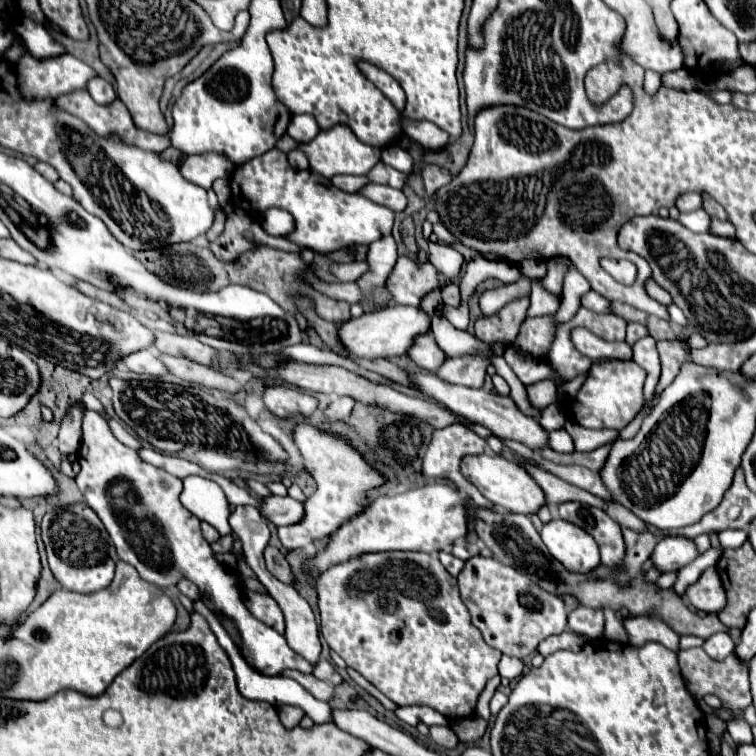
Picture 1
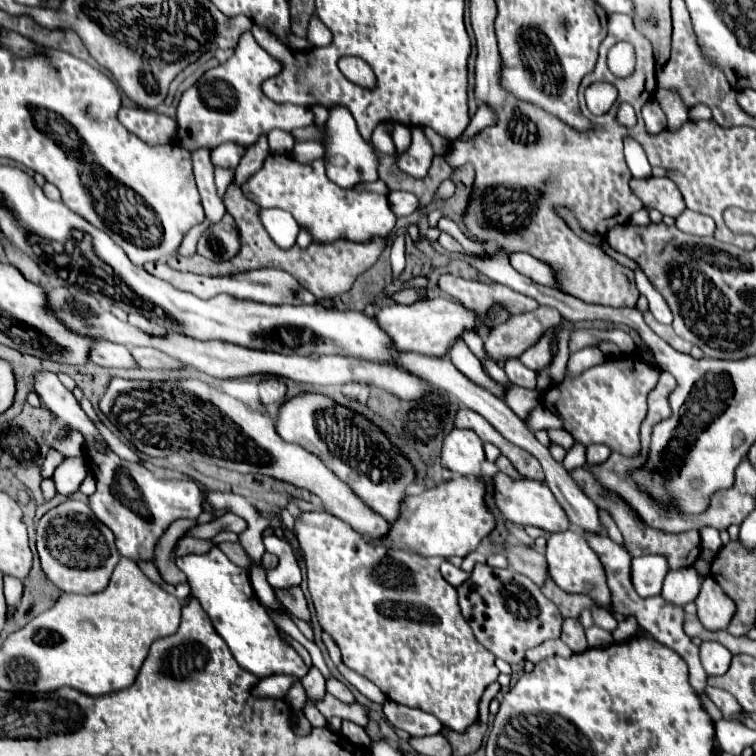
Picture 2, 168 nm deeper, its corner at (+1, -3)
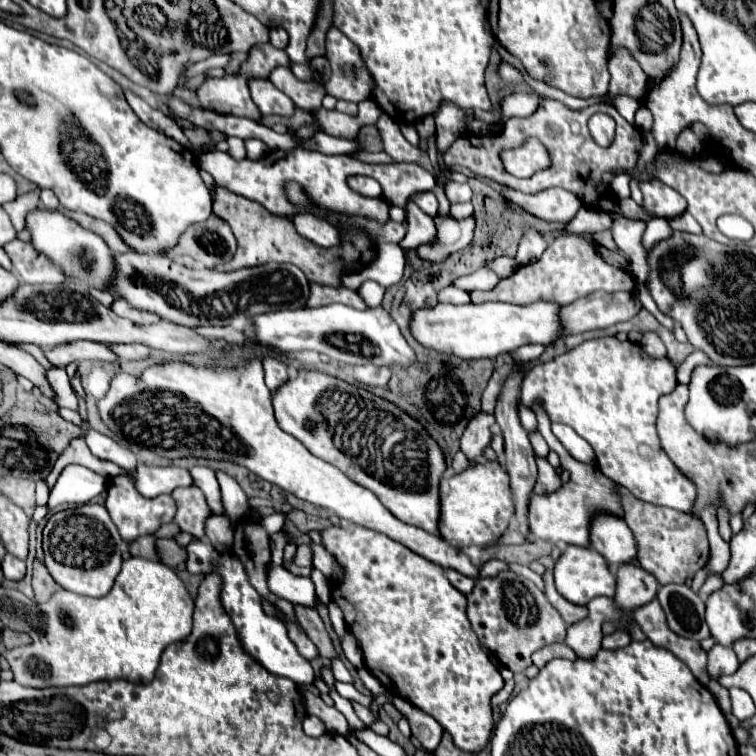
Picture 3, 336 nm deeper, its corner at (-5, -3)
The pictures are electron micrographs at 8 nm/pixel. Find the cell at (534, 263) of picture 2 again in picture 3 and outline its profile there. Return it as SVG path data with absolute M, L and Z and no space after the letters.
M526 227L524 235L518 243L518 253L516 253L518 265L534 263L544 253L546 247L548 247L548 241L542 237L542 233L536 231L534 227Z

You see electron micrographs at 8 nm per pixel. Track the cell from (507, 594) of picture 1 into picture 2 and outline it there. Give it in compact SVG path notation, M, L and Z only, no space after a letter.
M478 563L470 573L470 579L458 587L458 597L462 615L472 627L478 643L482 643L490 653L508 661L510 665L524 661L524 653L528 649L548 639L560 637L564 619L558 607L544 597L532 579L512 569L496 569L486 563Z

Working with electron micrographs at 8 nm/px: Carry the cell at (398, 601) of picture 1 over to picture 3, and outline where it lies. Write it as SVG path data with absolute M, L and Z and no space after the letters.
M360 525L330 527L322 533L322 541L326 551L330 551L344 569L344 581L334 585L332 601L344 611L346 625L360 643L368 671L378 677L388 691L410 699L410 703L434 717L444 731L452 735L458 749L472 755L486 749L494 727L490 699L502 689L504 679L490 657L480 649L480 641L466 617L466 597L450 585L444 569L416 555L402 543Z

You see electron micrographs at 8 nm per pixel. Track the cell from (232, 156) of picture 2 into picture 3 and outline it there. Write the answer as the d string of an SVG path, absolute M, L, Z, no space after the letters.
M246 139L246 151L248 151L248 157L250 157L250 149L252 149L252 159L260 159L268 147L266 143L262 143L260 139Z

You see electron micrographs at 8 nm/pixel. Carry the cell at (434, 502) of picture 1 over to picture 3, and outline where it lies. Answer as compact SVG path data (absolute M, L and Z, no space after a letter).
M478 461L472 463L472 467L468 467L466 471L452 475L450 479L442 479L440 501L442 501L440 533L448 543L460 549L468 545L496 543L508 529L510 517L514 515L510 479L506 475L506 469L496 461Z

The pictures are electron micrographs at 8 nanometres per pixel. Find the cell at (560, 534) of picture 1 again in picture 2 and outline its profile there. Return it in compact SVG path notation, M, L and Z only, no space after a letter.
M568 529L568 531L562 531L562 533L548 535L546 561L548 561L550 577L558 587L562 587L568 593L584 593L584 595L592 597L602 609L608 609L610 589L606 585L604 567L602 567L598 555L596 555L596 551L592 551L592 547L584 539L584 535L580 535L580 531Z

